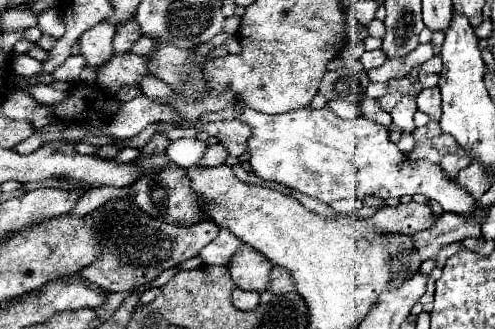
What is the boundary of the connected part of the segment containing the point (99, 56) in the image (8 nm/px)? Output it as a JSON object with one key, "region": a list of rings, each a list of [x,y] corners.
{"region":[[[103,21],[87,29],[79,37],[81,55],[85,57],[87,67],[97,69],[101,63],[107,63],[113,57],[113,35],[115,35],[115,27]]]}

